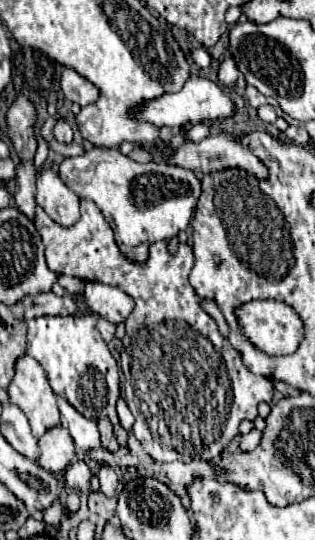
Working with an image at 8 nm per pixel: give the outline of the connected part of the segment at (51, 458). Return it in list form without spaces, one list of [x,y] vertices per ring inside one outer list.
[[[62,424],[48,428],[38,444],[40,444],[40,456],[36,462],[50,472],[64,470],[76,456],[72,436]]]

